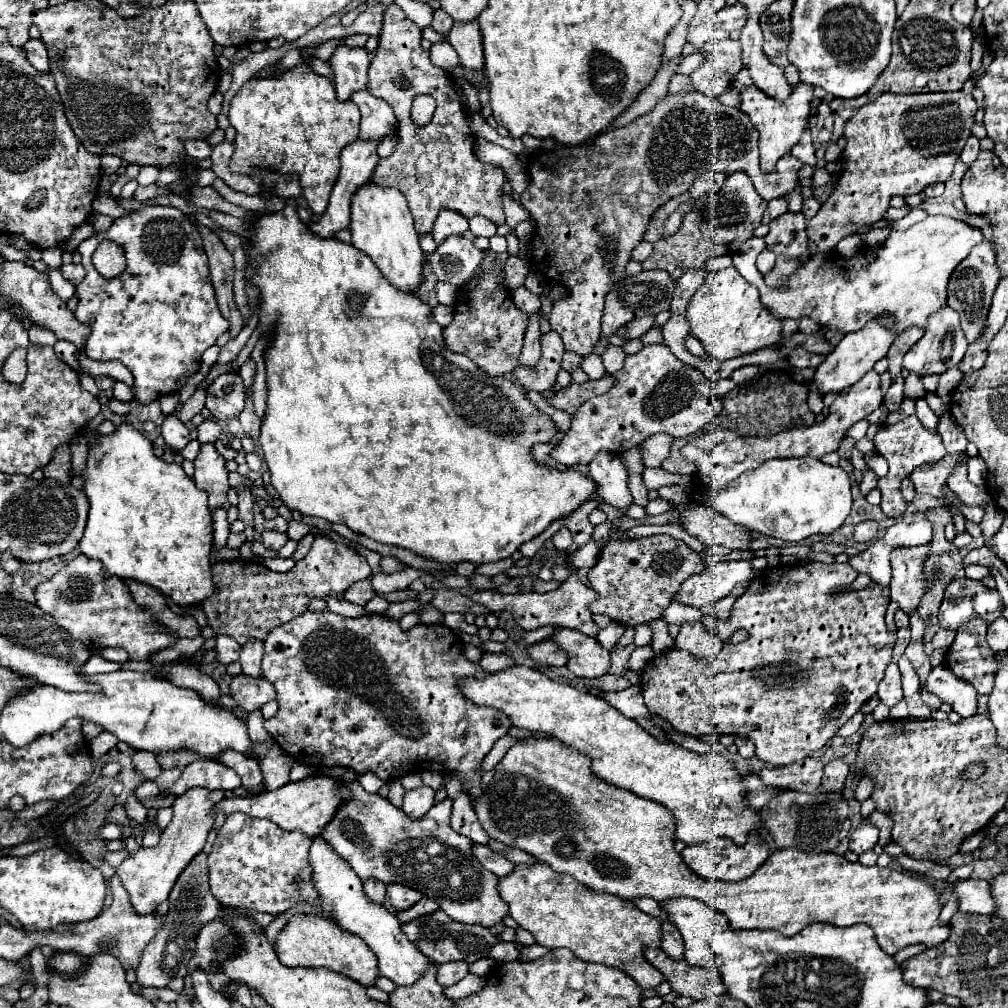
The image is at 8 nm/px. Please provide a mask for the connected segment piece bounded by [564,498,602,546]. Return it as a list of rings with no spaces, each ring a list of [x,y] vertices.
[[[594,498],[586,504],[582,504],[570,518],[564,520],[564,526],[572,532],[572,538],[574,538],[574,544],[576,546],[584,546],[590,538],[592,538],[592,530],[594,526],[588,522],[588,514],[596,508],[600,508],[602,504],[602,498]]]

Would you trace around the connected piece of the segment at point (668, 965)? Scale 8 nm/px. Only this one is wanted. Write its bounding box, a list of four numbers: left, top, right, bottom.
[644,948,728,1000]

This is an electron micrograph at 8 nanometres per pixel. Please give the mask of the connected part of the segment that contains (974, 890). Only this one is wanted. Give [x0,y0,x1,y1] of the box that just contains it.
[954,880,996,916]

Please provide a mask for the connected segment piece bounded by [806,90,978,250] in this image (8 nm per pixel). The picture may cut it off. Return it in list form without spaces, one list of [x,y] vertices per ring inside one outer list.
[[[962,90],[934,94],[888,92],[862,106],[844,130],[848,144],[834,192],[820,212],[806,220],[808,246],[812,250],[834,248],[842,238],[856,234],[858,228],[882,220],[892,196],[918,194],[932,182],[946,182],[972,134],[976,110],[972,94]]]

